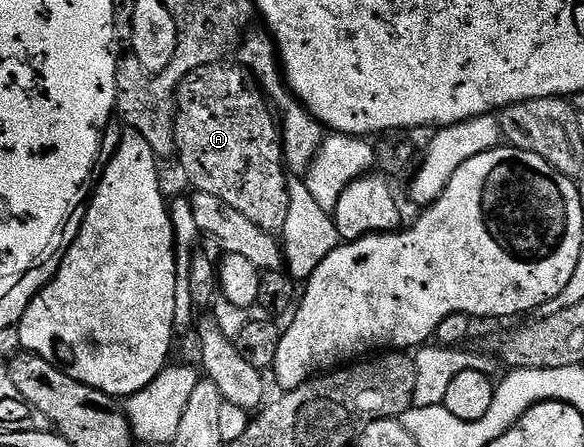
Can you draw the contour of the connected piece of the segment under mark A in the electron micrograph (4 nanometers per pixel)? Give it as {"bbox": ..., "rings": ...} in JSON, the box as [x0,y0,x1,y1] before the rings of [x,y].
{"bbox":[175,60,291,236],"rings":[[[224,60],[197,68],[193,72],[189,72],[189,76],[185,76],[185,80],[179,85],[179,92],[175,96],[175,149],[177,159],[179,158],[180,164],[183,165],[184,172],[191,177],[196,191],[209,196],[217,196],[217,200],[225,200],[225,204],[237,208],[237,212],[241,212],[244,216],[249,216],[249,220],[253,220],[253,224],[257,224],[257,228],[276,236],[282,235],[285,219],[289,217],[289,204],[291,203],[289,200],[289,171],[283,161],[283,135],[279,133],[279,124],[274,109],[267,100],[267,95],[264,94],[262,87],[259,86],[250,70],[239,65],[238,61]]]}

